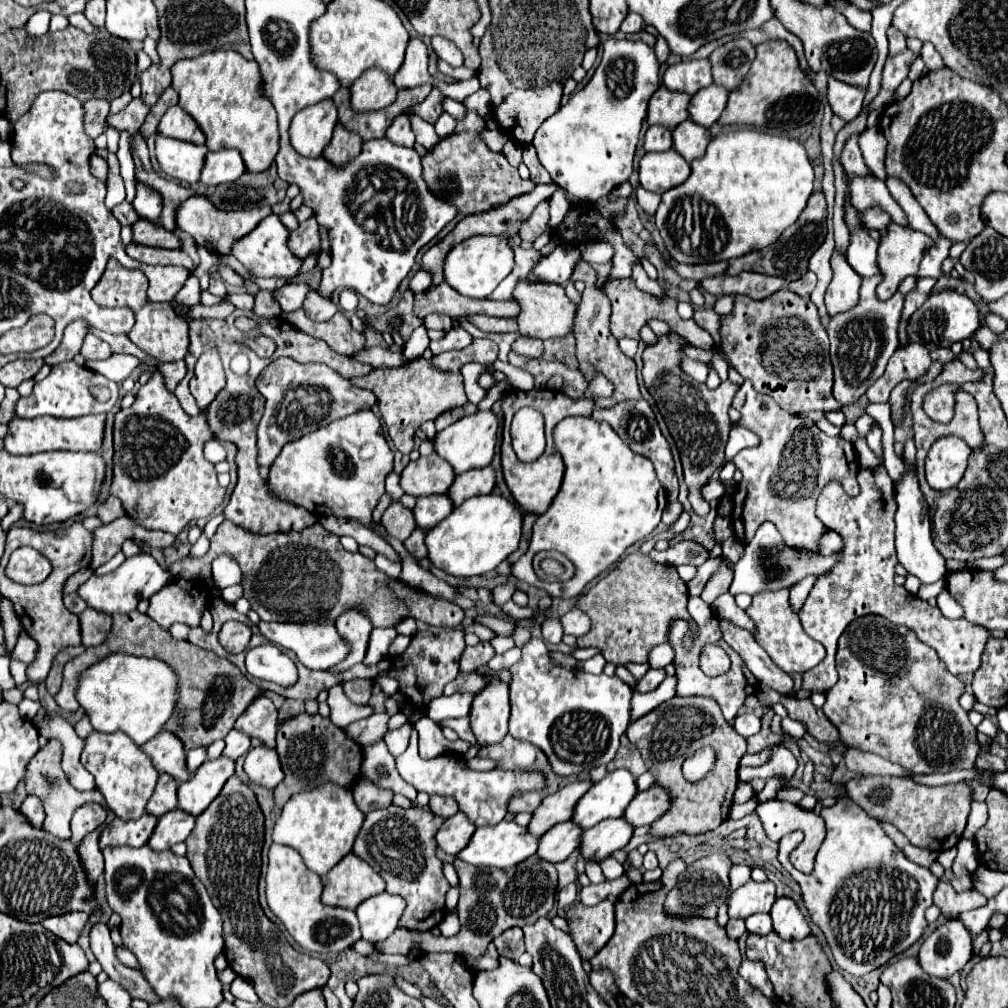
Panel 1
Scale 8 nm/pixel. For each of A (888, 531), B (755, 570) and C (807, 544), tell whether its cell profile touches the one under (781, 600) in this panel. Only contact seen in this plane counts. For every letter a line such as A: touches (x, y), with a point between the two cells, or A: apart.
A: touches (813, 639)
B: touches (770, 589)
C: apart

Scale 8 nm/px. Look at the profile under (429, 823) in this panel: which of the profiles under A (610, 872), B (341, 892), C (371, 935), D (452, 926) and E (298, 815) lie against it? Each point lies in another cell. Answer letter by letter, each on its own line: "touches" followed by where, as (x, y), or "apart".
A: apart
B: touches (372, 868)
C: touches (404, 902)
D: touches (442, 918)
E: touches (358, 833)

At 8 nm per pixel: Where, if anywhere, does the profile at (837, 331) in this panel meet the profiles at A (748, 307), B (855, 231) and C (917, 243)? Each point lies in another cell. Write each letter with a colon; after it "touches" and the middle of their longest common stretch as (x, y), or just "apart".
A: touches (832, 368)
B: touches (870, 276)
C: touches (877, 288)

